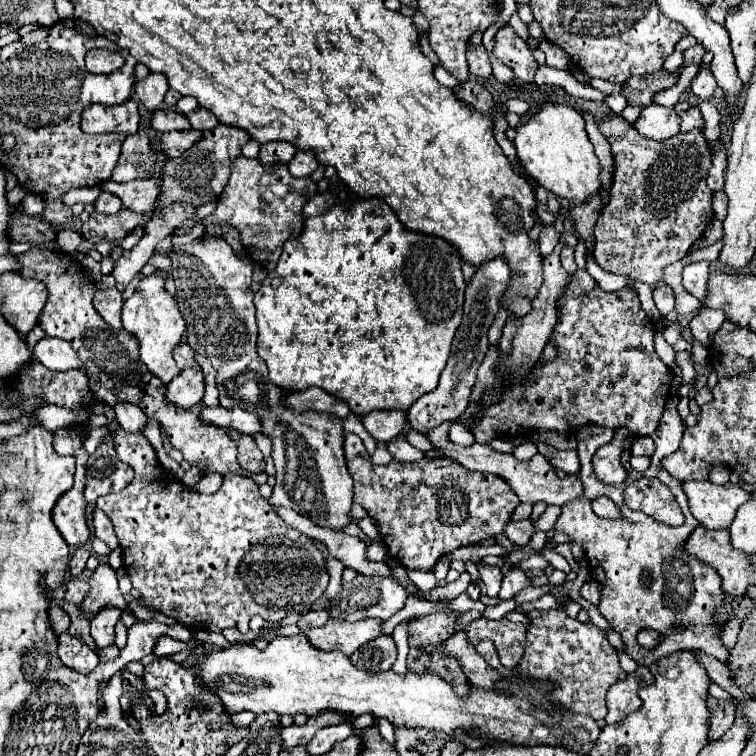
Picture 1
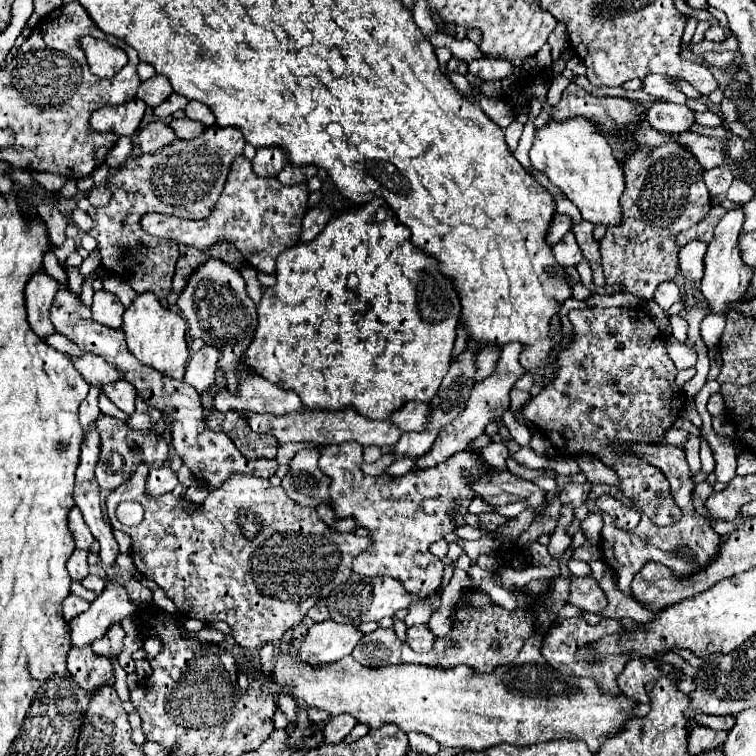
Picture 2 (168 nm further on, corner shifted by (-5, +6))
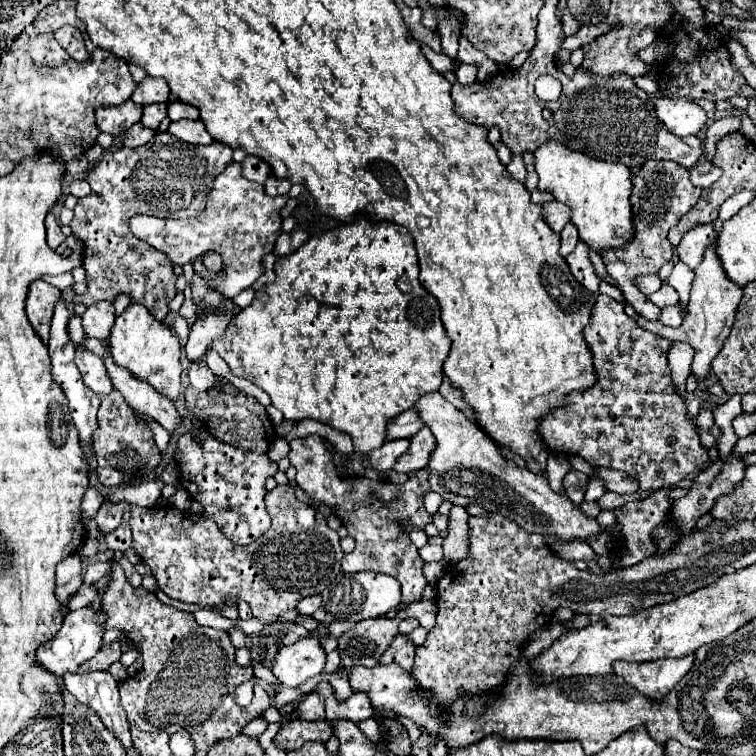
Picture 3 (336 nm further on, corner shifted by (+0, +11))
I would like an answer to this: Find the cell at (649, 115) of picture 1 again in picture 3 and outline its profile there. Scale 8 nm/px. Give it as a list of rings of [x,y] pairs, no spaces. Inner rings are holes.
[[[655,98],[653,104],[655,104],[659,120],[667,126],[669,132],[673,132],[677,136],[697,134],[707,122],[705,110],[701,110],[691,100],[663,100],[663,98]]]

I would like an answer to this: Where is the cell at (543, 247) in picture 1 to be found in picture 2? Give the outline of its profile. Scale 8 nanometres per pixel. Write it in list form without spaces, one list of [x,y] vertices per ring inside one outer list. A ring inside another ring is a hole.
[[[556,213],[554,215],[554,221],[552,221],[552,227],[550,227],[550,233],[548,233],[548,243],[550,245],[556,245],[558,241],[562,241],[562,237],[572,229],[572,219],[568,215],[560,215]]]

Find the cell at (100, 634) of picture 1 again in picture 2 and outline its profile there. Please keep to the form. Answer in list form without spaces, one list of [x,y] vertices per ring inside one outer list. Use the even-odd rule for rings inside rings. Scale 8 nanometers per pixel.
[[[112,625],[112,627],[108,629],[108,633],[106,633],[102,639],[94,641],[90,647],[92,647],[92,651],[94,651],[96,655],[114,659],[114,657],[118,657],[118,655],[122,653],[122,649],[124,649],[122,641],[124,641],[124,631],[122,631],[122,627],[120,627],[120,625]]]

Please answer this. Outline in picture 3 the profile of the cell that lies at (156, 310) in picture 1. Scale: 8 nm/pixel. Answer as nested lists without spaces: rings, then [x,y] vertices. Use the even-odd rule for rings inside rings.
[[[129,304],[127,310],[117,316],[111,338],[109,338],[113,360],[127,370],[131,370],[137,378],[149,382],[159,394],[167,398],[175,398],[179,394],[179,376],[181,376],[181,344],[175,338],[175,332],[159,322],[143,304]]]

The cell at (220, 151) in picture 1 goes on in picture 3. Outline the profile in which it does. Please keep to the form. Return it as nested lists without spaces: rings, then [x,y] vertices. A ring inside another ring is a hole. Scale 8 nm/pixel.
[[[157,132],[149,144],[141,148],[121,148],[117,152],[105,152],[103,158],[89,170],[87,182],[91,184],[91,196],[81,198],[75,206],[75,216],[69,224],[71,232],[85,244],[83,266],[87,270],[87,292],[77,296],[77,302],[85,306],[97,304],[101,300],[113,302],[117,294],[129,294],[131,302],[141,302],[157,320],[165,320],[169,308],[167,304],[175,298],[175,276],[173,266],[167,256],[144,242],[138,240],[129,230],[129,218],[133,214],[153,214],[159,218],[191,218],[203,212],[207,194],[213,188],[217,174],[233,160],[233,148],[223,142],[211,142],[207,146],[195,146],[177,140],[169,132]]]

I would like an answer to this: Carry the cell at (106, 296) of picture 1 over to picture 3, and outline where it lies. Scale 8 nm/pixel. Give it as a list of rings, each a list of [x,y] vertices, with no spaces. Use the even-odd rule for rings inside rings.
[[[107,300],[89,306],[83,314],[83,330],[91,338],[107,340],[111,336],[113,324],[115,324],[115,308]]]

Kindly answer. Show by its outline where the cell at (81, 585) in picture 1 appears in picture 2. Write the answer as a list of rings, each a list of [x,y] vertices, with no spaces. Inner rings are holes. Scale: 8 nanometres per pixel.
[[[88,575],[88,577],[82,581],[82,585],[84,585],[86,589],[94,591],[94,593],[102,593],[102,587],[106,587],[106,581],[100,579],[98,575]]]

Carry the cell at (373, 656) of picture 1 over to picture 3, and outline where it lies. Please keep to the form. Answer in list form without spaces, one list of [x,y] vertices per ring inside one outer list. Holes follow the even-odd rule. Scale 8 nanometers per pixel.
[[[371,618],[359,622],[353,630],[341,634],[339,654],[343,666],[377,666],[383,652],[391,646],[397,634],[399,620]]]

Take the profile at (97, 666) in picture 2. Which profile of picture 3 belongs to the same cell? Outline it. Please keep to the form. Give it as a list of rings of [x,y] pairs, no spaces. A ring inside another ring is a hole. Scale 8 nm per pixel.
[[[107,670],[83,674],[65,672],[63,686],[79,702],[91,706],[101,716],[103,724],[117,734],[117,738],[125,744],[125,748],[131,746],[129,724],[125,718],[125,710],[119,704],[119,684]]]

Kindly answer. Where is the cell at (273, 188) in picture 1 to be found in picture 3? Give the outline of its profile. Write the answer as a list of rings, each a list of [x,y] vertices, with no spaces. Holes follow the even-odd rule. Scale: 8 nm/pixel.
[[[231,162],[213,182],[213,190],[209,192],[207,208],[203,214],[187,220],[171,220],[171,218],[155,218],[147,214],[137,214],[129,220],[131,232],[151,244],[153,248],[165,252],[173,264],[187,264],[195,256],[201,256],[207,250],[221,254],[227,276],[219,282],[219,288],[225,296],[235,298],[241,290],[249,288],[263,272],[263,258],[273,252],[275,240],[281,234],[283,218],[281,210],[289,196],[269,196],[265,188],[257,182],[247,180],[241,174],[241,164]]]

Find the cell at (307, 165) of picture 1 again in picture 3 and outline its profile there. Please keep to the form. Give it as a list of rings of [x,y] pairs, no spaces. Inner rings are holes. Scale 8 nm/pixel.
[[[269,176],[267,178],[267,184],[265,184],[265,192],[269,192],[269,196],[287,194],[289,188],[291,188],[291,182],[289,180],[277,180],[275,176]]]

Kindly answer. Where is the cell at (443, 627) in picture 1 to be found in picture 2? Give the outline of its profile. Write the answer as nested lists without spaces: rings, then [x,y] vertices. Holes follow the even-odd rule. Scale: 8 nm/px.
[[[416,625],[416,627],[410,627],[406,631],[406,643],[408,647],[412,647],[414,651],[432,651],[432,645],[434,645],[434,635],[428,631],[428,625]]]

